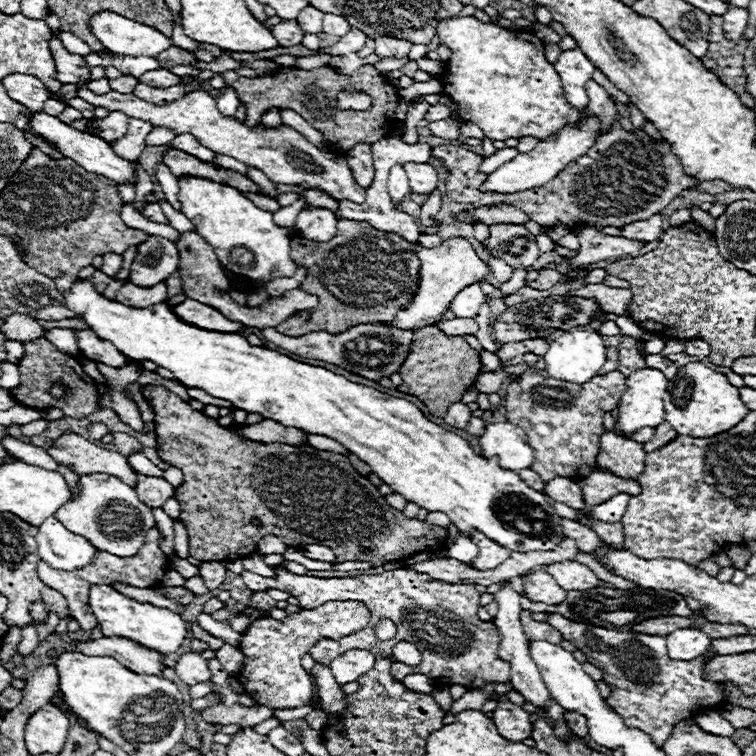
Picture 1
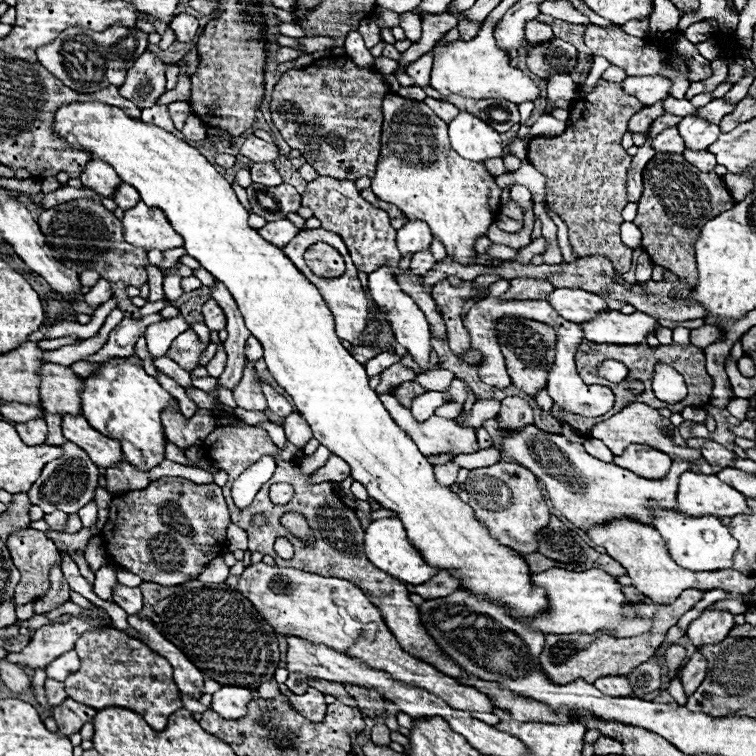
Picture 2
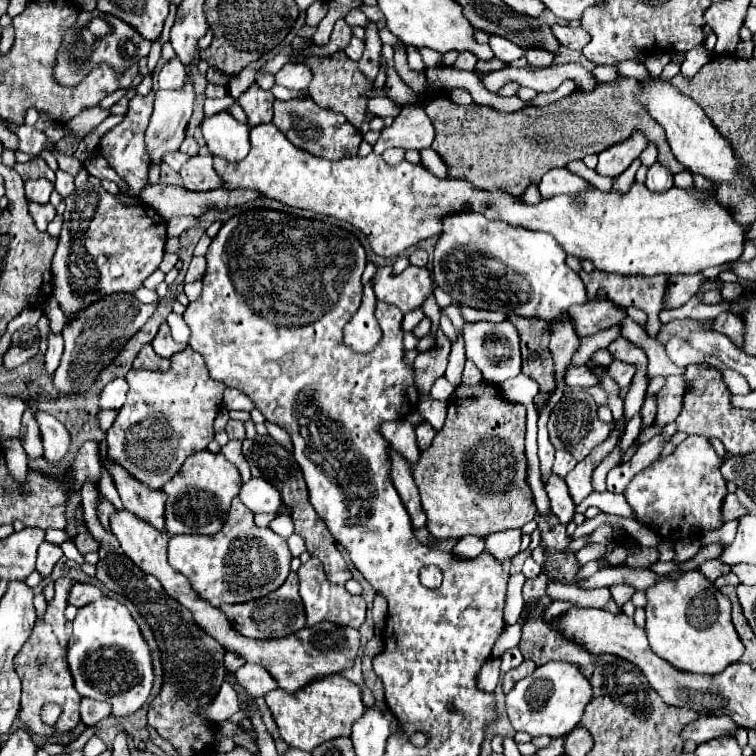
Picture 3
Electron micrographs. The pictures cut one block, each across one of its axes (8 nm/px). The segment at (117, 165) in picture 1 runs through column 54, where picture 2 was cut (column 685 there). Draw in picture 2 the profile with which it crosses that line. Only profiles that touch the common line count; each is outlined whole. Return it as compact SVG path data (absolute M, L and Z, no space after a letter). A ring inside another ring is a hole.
M696 116L682 118L682 122L678 124L678 130L688 150L706 150L720 136L720 128L716 124L710 124L708 120L702 120Z

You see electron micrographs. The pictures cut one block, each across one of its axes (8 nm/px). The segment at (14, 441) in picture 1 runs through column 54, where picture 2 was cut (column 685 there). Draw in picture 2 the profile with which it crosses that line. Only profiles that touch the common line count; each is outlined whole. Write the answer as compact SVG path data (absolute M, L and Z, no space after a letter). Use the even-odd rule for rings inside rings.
M536 426L524 428L518 434L500 434L500 448L506 456L526 466L544 482L548 496L552 500L552 506L560 510L580 530L588 530L592 526L606 524L618 518L630 518L630 520L638 520L642 524L654 526L650 502L654 502L658 508L680 512L676 502L676 492L678 492L678 478L682 472L696 465L701 468L701 473L713 474L712 466L701 457L694 461L672 462L668 474L660 480L640 478L628 472L626 468L620 468L616 464L602 462L590 456L582 444L570 442L560 434L542 432Z

